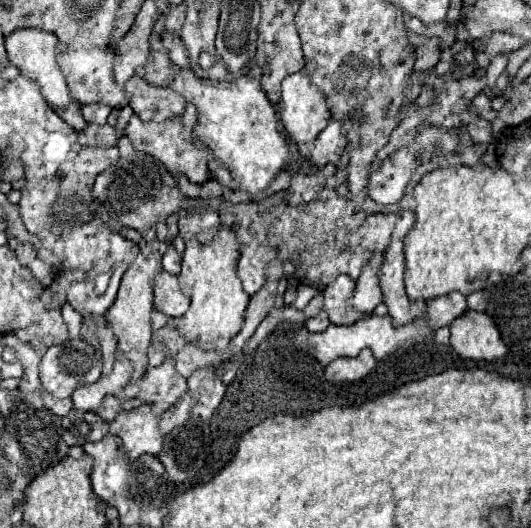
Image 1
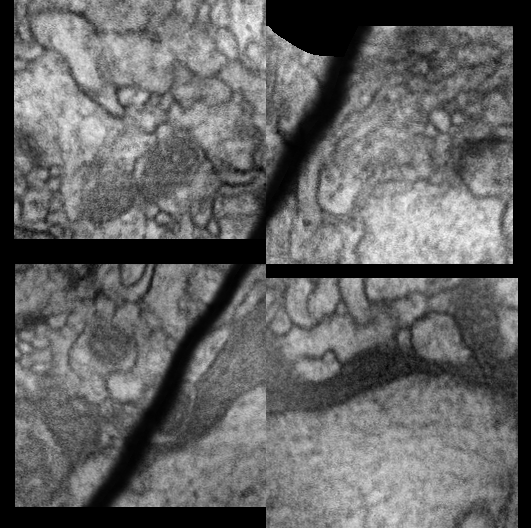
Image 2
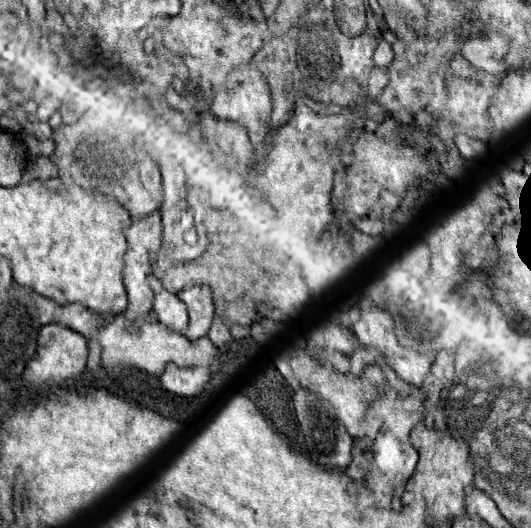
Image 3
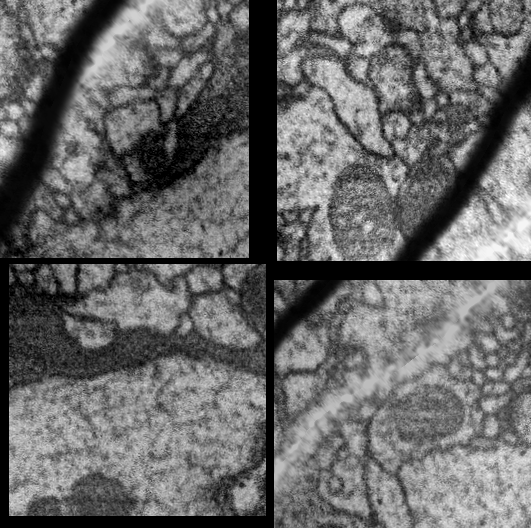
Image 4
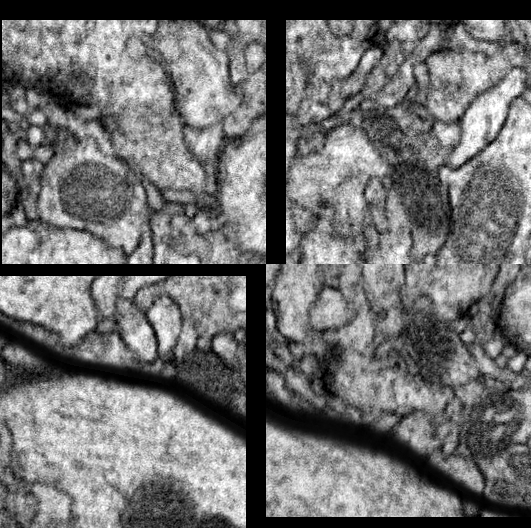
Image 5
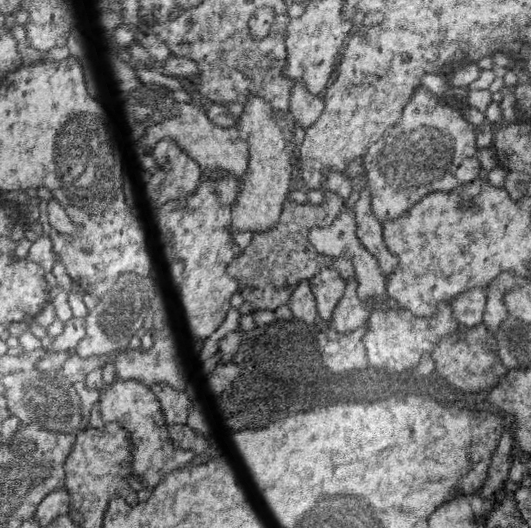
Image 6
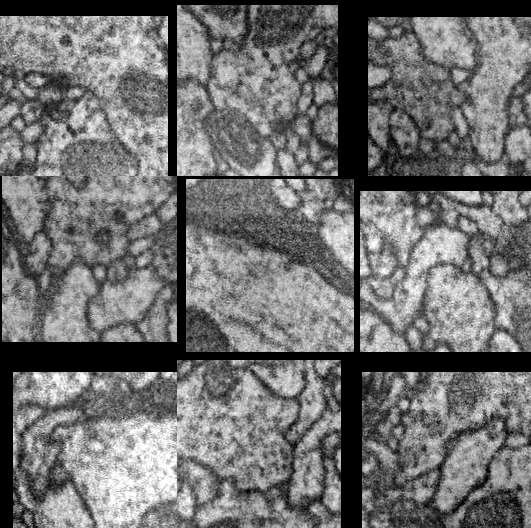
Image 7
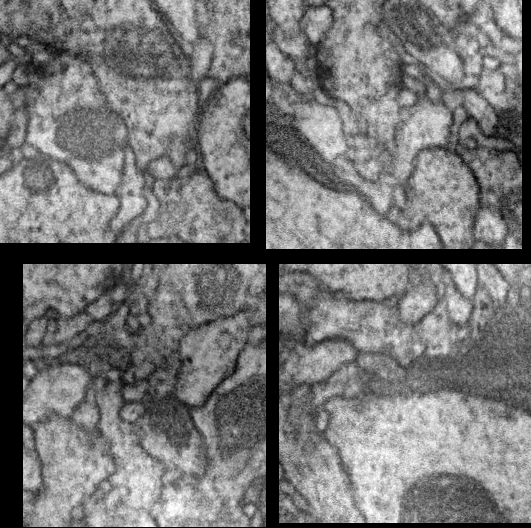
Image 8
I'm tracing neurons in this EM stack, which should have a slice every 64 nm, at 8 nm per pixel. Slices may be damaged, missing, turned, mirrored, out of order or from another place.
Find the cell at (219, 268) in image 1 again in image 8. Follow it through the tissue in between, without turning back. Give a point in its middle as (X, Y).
(73, 462)

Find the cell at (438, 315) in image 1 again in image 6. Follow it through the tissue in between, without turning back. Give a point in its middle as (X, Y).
(469, 308)

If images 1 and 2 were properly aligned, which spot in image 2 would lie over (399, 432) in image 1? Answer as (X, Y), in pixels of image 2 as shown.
(368, 437)

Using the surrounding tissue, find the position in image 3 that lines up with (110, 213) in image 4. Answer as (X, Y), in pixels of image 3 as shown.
(366, 495)

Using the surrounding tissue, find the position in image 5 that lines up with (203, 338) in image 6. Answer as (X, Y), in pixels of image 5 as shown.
(289, 338)

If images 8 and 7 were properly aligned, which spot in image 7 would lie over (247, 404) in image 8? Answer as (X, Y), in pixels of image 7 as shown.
(498, 512)

